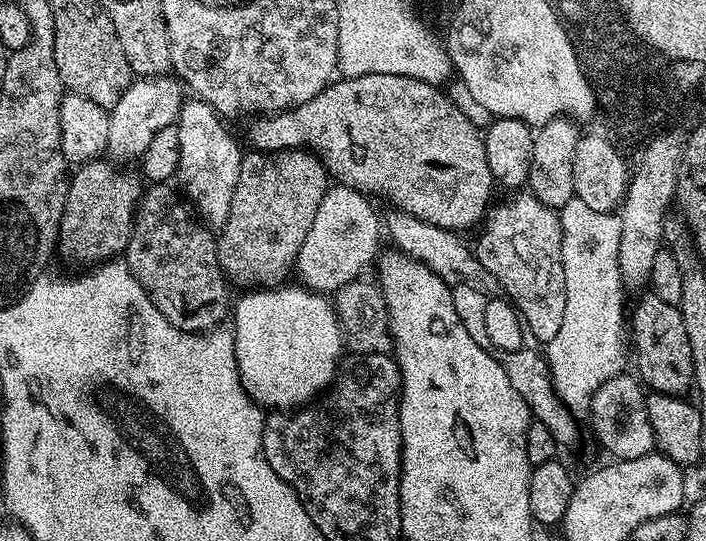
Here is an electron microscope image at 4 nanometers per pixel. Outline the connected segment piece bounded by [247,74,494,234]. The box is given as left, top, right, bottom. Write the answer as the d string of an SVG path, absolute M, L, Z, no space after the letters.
M402 74L349 76L327 84L317 96L311 96L306 102L293 104L292 107L286 108L282 112L257 115L249 124L252 124L248 128L249 145L247 147L249 149L258 152L285 151L287 148L307 149L324 164L327 175L337 185L353 188L354 191L365 194L377 192L378 195L393 200L396 203L393 205L397 209L409 212L414 218L418 218L422 222L430 222L434 226L460 234L463 233L463 228L468 228L471 224L477 223L476 225L479 225L489 211L490 203L488 204L488 199L492 196L494 181L490 174L490 162L486 162L486 146L484 145L481 129L473 125L471 120L466 118L461 110L458 110L458 106L449 98L447 91L441 90L435 84L427 84L418 78L406 78Z

